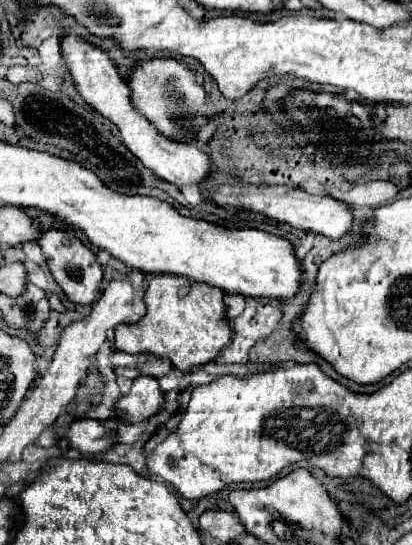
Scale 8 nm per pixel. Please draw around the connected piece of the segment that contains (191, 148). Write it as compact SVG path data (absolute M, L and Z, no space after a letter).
M78 35L64 37L60 41L60 47L62 47L62 55L68 63L70 75L74 79L82 99L90 107L94 107L102 117L110 119L118 127L124 145L144 163L144 167L152 169L156 177L160 177L176 187L200 185L206 181L206 177L210 173L208 155L204 151L200 151L196 145L182 145L180 141L168 139L166 135L156 131L156 127L152 127L152 123L148 123L148 119L132 107L128 83L120 77L118 69L114 67L114 63L108 59L108 55L102 49L86 43Z

